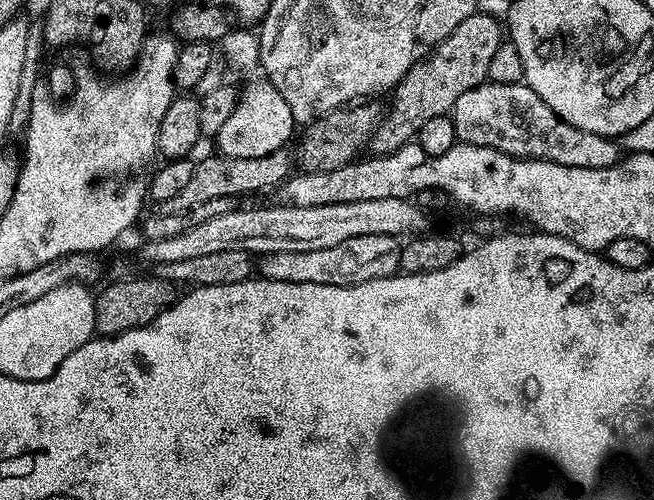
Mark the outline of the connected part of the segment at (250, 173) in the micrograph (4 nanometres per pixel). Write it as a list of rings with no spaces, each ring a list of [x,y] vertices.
[[[279,148],[270,154],[262,154],[262,158],[230,158],[213,154],[204,161],[201,159],[186,187],[179,194],[159,201],[158,210],[162,214],[178,214],[181,210],[190,210],[190,206],[198,206],[198,202],[210,202],[210,198],[241,198],[264,192],[267,188],[275,190],[288,179],[294,168],[293,157],[288,157],[286,153],[284,148]]]

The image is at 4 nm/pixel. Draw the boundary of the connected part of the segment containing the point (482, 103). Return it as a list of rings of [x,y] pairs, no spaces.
[[[525,83],[479,84],[474,90],[466,90],[466,94],[458,98],[450,115],[456,127],[457,141],[493,148],[505,152],[508,156],[521,156],[523,160],[549,160],[558,162],[562,166],[605,168],[616,164],[622,158],[621,145],[613,137],[599,136],[570,126],[562,118],[558,118],[558,114],[554,114],[554,110],[550,110],[550,106],[546,106],[546,102],[542,102],[542,98],[538,98],[538,94],[534,94],[534,90],[530,90]]]

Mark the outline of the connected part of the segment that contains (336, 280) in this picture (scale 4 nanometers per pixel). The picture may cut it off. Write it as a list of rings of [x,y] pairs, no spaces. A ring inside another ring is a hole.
[[[366,234],[350,238],[338,246],[326,250],[302,250],[301,252],[275,252],[259,257],[258,272],[265,280],[278,282],[314,282],[326,286],[354,286],[378,278],[397,275],[401,271],[400,250],[397,237],[386,234]]]

